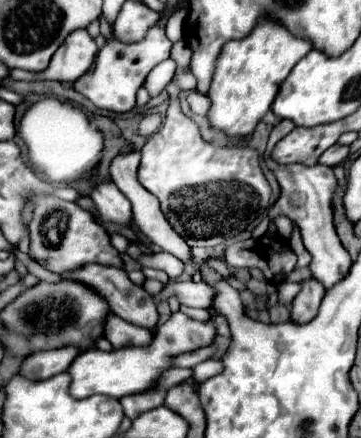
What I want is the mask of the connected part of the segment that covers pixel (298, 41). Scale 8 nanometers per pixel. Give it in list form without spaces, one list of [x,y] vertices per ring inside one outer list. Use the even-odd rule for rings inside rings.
[[[259,18],[255,30],[247,38],[227,42],[215,62],[215,74],[207,92],[213,102],[209,110],[211,126],[233,138],[253,134],[257,122],[271,108],[279,84],[311,50],[313,46],[307,42],[307,38],[295,38],[295,34],[291,34],[285,26],[279,26],[279,22],[271,22],[271,18]]]

